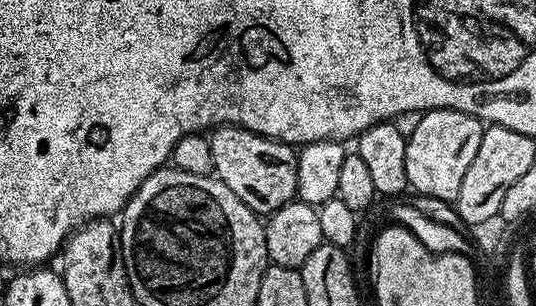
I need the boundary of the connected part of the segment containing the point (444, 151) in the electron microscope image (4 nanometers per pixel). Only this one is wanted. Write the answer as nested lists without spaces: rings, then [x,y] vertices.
[[[429,110],[419,120],[407,134],[407,185],[412,191],[415,189],[416,195],[439,197],[450,204],[454,203],[457,192],[461,192],[461,180],[465,180],[465,171],[469,164],[473,164],[473,156],[477,156],[484,123],[460,110]]]

